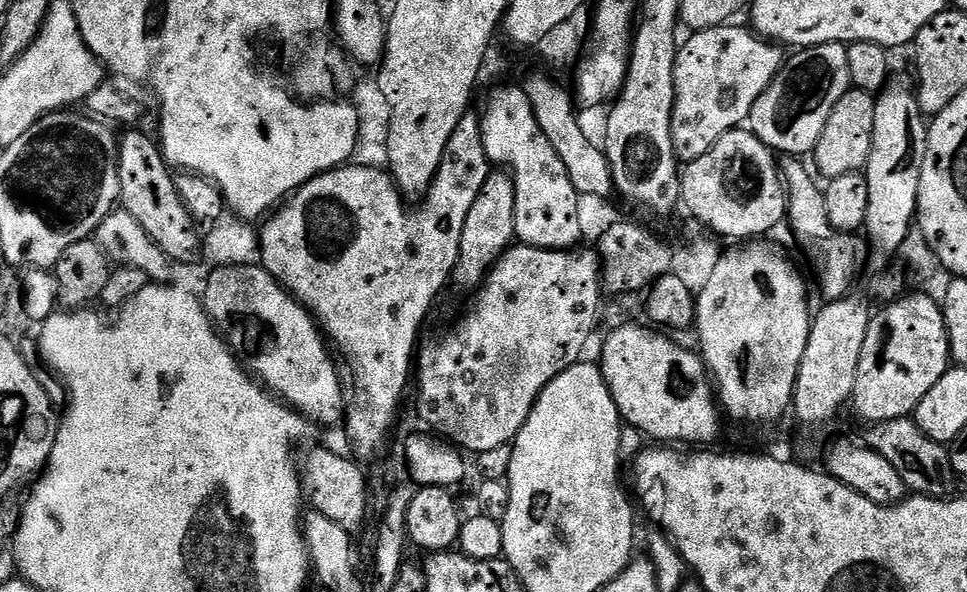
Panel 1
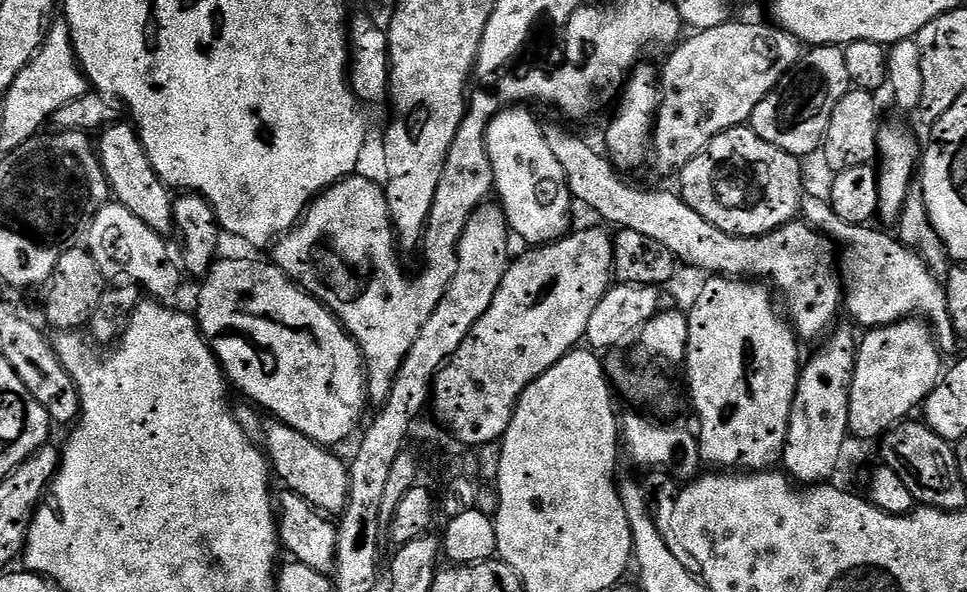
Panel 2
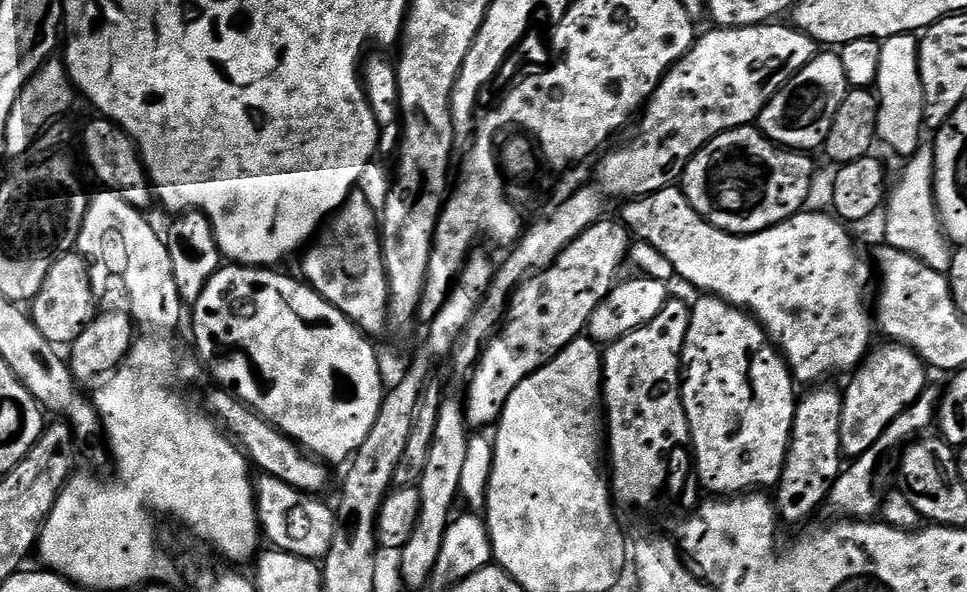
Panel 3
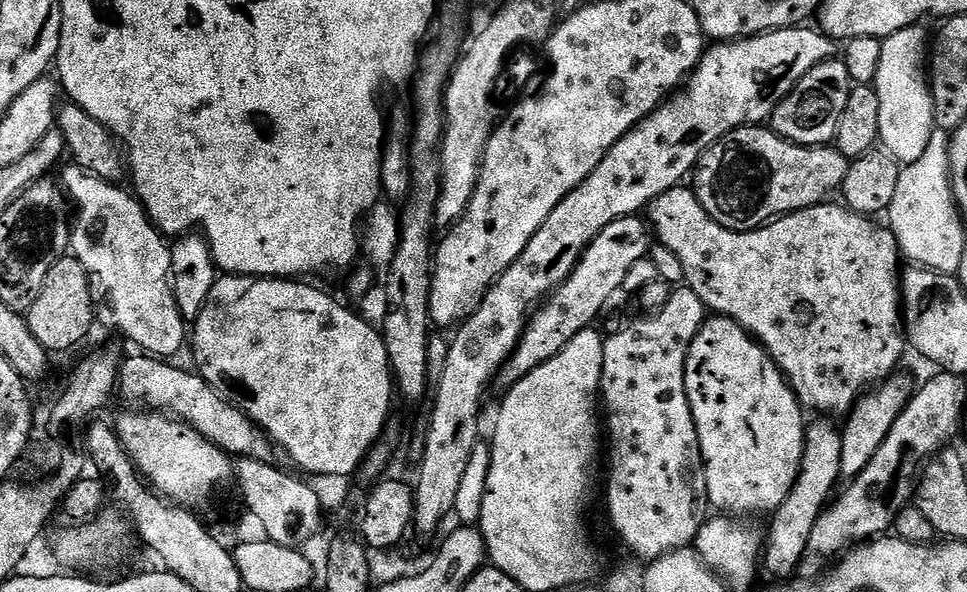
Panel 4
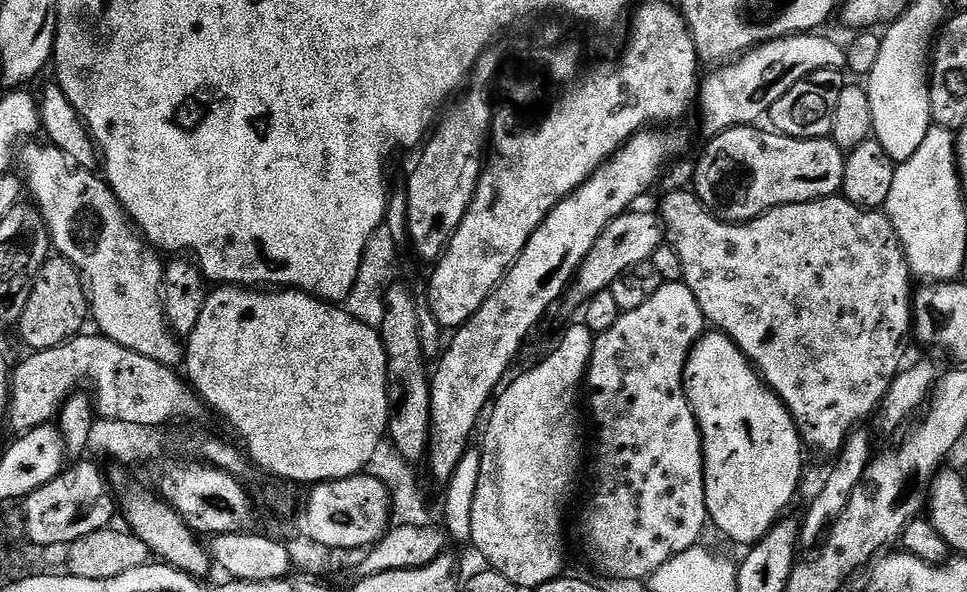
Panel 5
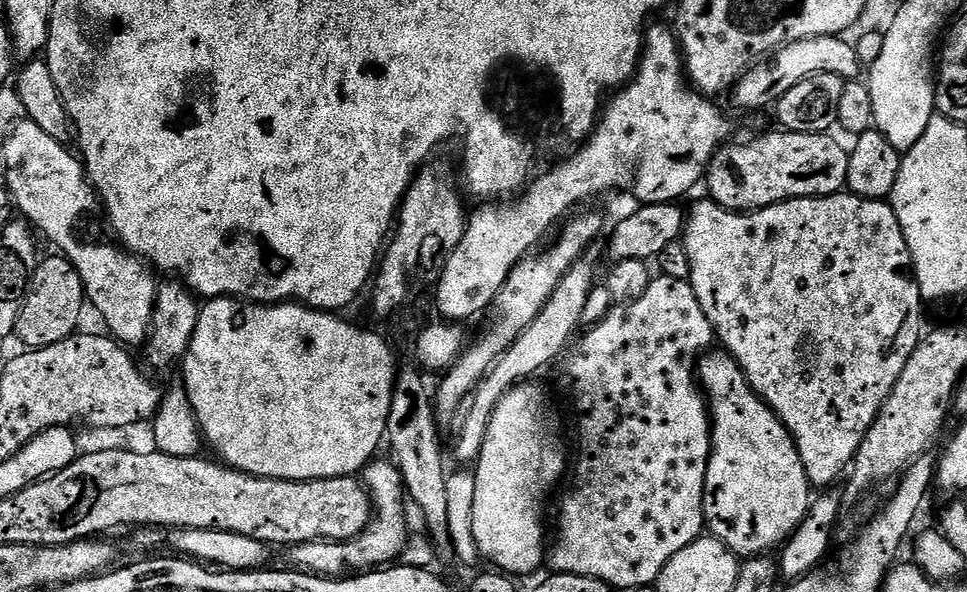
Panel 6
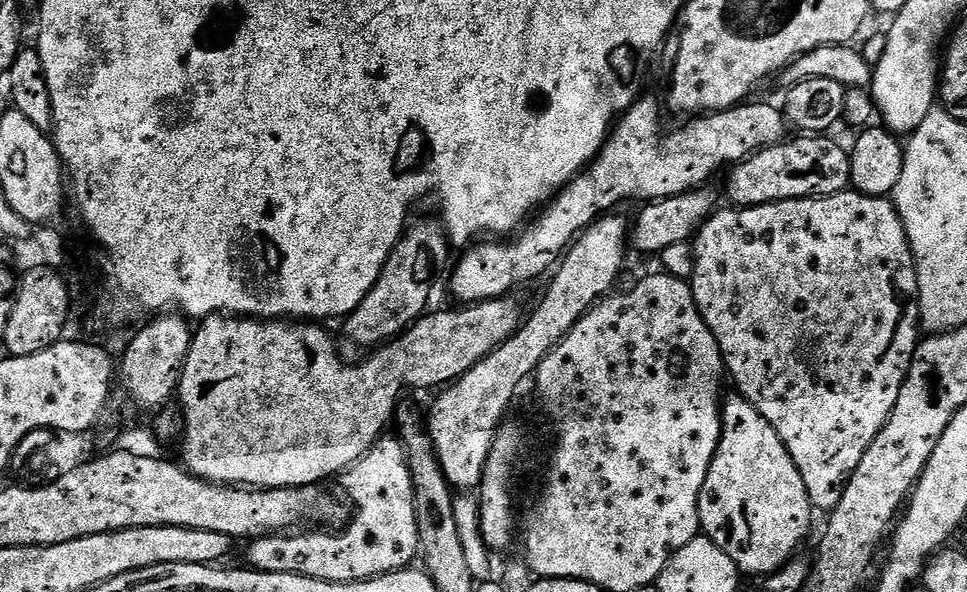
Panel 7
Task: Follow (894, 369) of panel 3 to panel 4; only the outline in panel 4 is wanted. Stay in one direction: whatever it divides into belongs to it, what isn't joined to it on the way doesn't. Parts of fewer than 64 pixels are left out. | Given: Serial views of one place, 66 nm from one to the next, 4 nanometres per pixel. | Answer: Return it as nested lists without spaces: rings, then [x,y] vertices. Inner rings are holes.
[[[892,374],[875,390],[865,391],[857,399],[851,412],[847,413],[840,434],[840,441],[842,442],[841,477],[857,476],[867,466],[870,458],[874,458],[878,446],[882,446],[886,434],[890,434],[890,426],[894,426],[898,414],[902,414],[902,410],[908,404],[908,399],[914,391],[914,384],[911,384],[906,377],[898,375]]]

